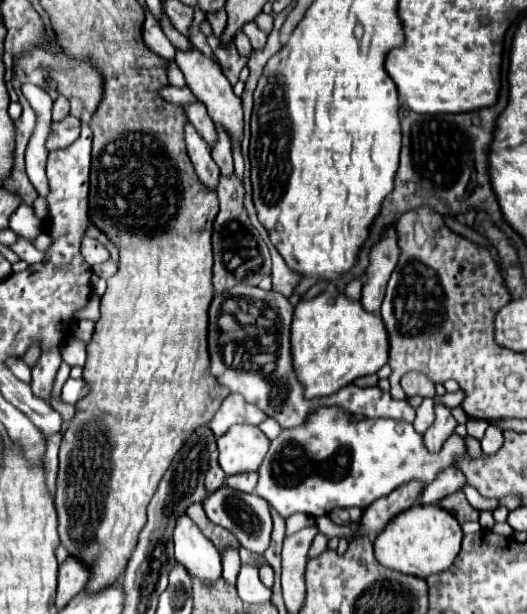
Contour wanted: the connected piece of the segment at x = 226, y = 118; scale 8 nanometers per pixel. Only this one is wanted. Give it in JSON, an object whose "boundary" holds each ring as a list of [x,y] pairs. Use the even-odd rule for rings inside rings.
{"boundary":[[[192,49],[192,51],[178,51],[176,53],[176,63],[180,67],[180,71],[184,73],[186,77],[186,83],[190,87],[190,91],[206,105],[208,109],[208,115],[212,117],[212,121],[226,129],[228,137],[232,141],[242,141],[242,129],[244,129],[244,121],[242,121],[242,101],[240,97],[234,95],[232,91],[232,85],[228,83],[228,79],[224,77],[224,73],[220,71],[218,63],[206,55],[202,55],[198,49]]]}

